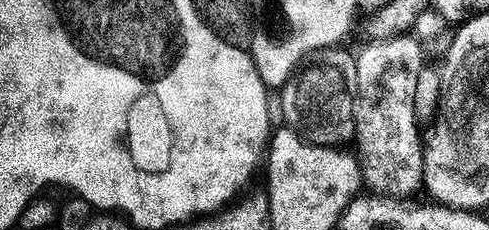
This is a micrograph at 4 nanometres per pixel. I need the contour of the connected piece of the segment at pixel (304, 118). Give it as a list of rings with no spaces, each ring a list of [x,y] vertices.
[[[339,49],[334,50],[330,54],[332,60],[323,59],[320,63],[308,62],[300,66],[295,74],[288,77],[278,92],[279,107],[283,110],[282,122],[309,143],[320,143],[323,146],[339,145],[354,134],[355,100],[349,90],[349,75],[335,64],[343,59],[341,52]]]

